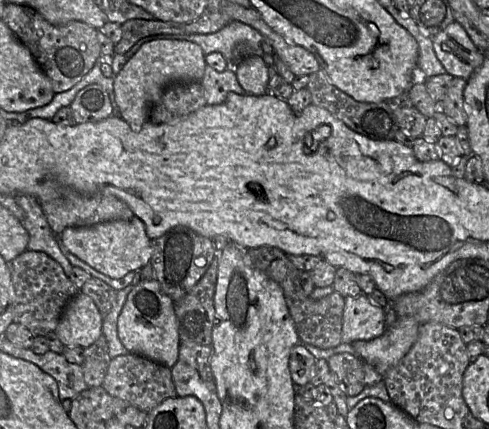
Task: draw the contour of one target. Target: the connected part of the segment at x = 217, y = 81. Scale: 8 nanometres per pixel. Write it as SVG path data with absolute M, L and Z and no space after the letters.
M206 65L204 76L200 82L205 90L207 105L223 103L229 92L239 95L252 95L248 94L239 84L233 66L228 67L223 72L218 72Z

